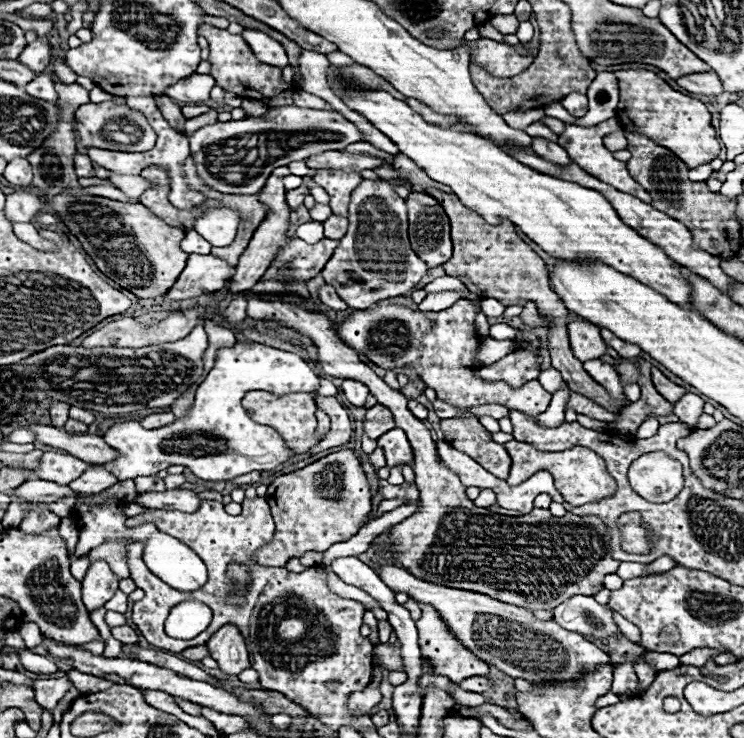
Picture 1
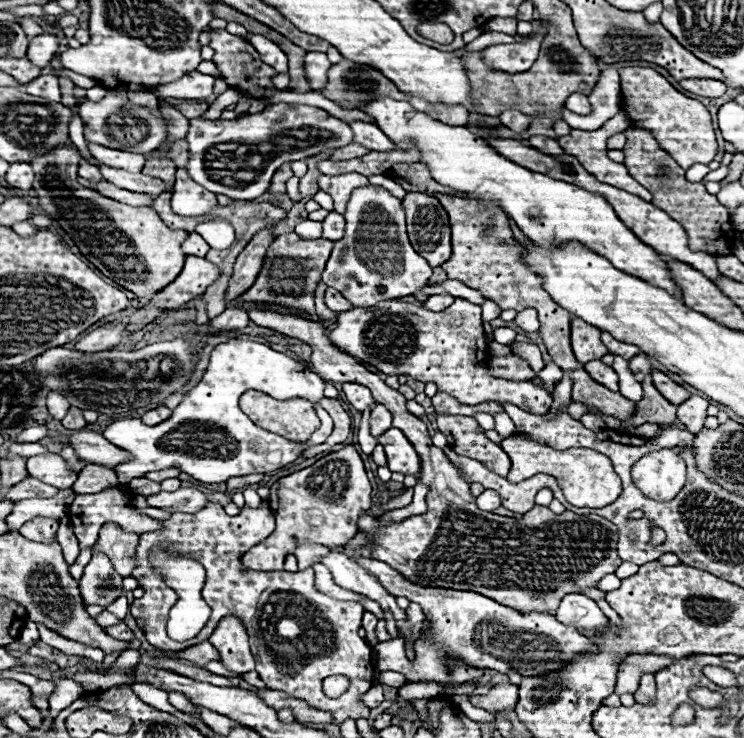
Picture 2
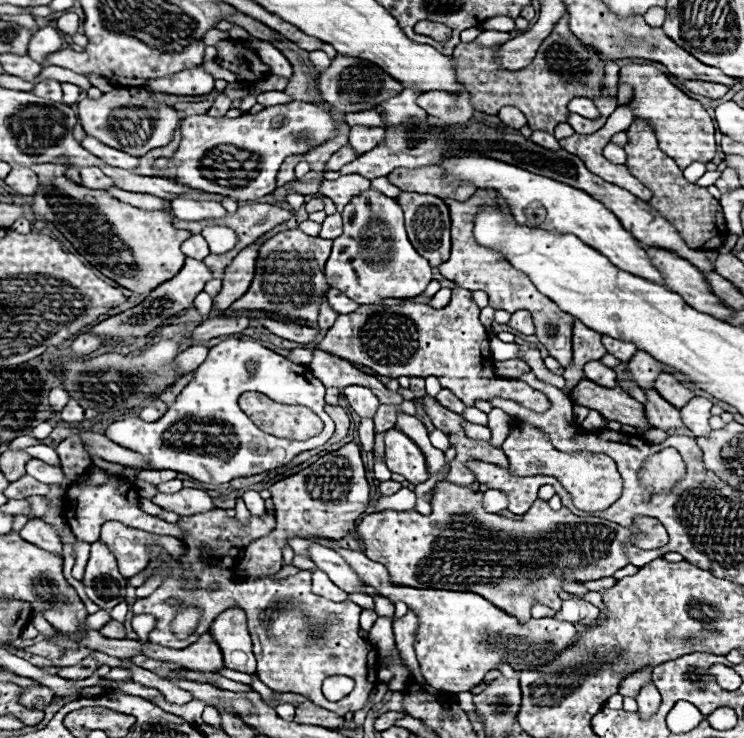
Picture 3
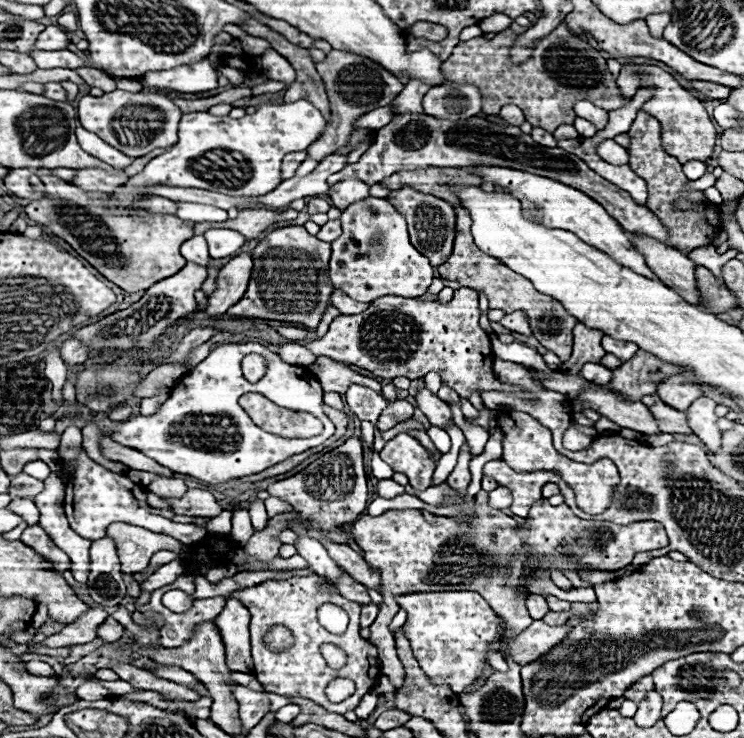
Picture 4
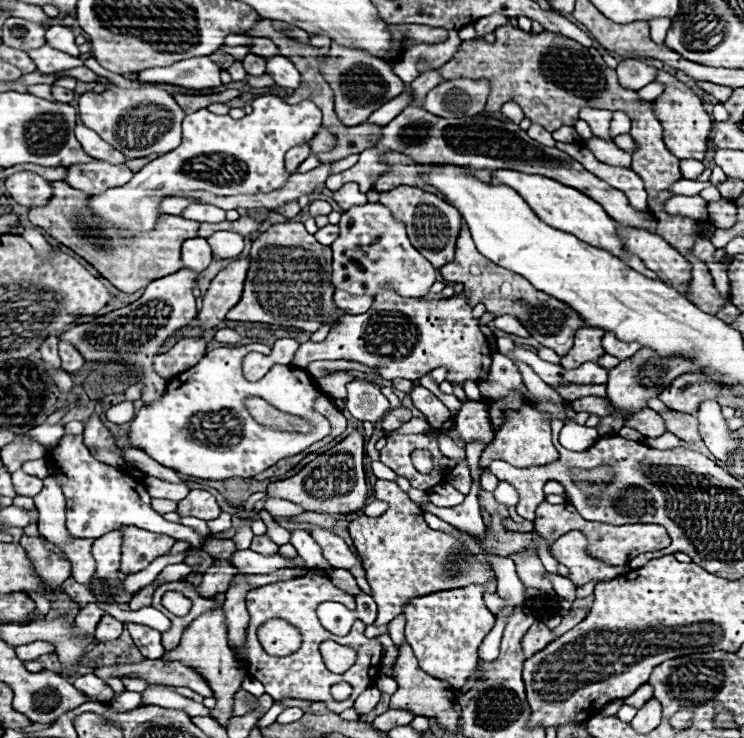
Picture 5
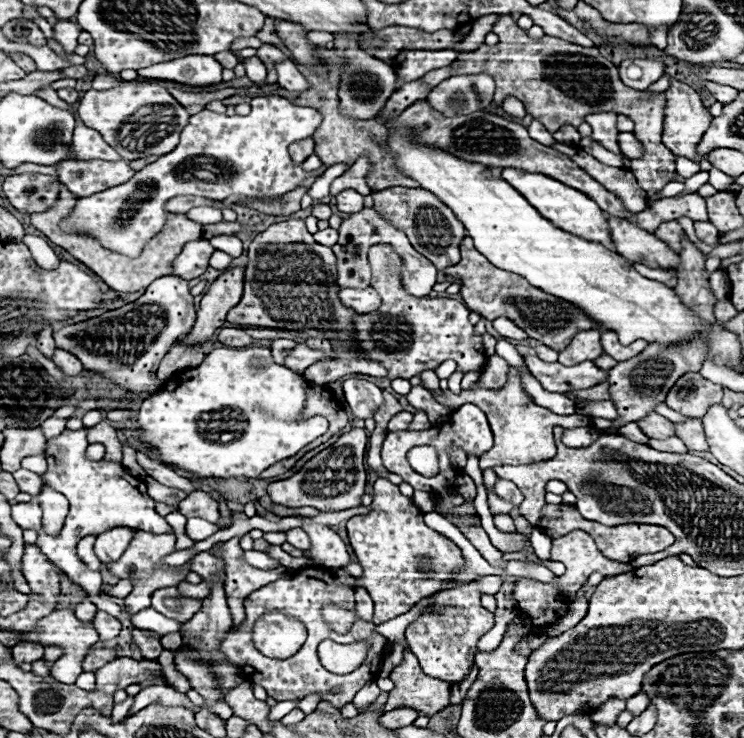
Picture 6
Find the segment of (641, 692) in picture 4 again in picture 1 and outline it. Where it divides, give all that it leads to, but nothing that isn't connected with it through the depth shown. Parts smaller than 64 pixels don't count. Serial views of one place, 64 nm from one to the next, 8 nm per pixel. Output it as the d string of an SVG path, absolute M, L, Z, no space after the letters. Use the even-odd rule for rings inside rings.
M644 652L642 658L654 668L654 670L666 670L666 668L676 668L680 662L674 654L666 652ZM632 660L624 662L622 666L616 668L614 682L612 682L612 692L614 694L630 694L630 696L638 694L638 678L634 674Z

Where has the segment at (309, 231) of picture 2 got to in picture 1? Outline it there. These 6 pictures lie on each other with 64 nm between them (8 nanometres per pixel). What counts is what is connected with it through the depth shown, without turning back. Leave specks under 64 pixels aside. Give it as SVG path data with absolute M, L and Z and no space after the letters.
M306 222L306 224L298 226L296 236L302 238L302 240L306 240L306 242L318 242L318 240L324 238L324 228L318 222Z

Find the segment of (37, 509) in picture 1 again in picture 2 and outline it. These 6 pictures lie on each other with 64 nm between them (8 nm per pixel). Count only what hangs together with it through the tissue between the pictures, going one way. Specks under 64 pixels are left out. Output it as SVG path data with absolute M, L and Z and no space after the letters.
M36 516L36 518L28 520L18 532L22 532L22 536L26 536L30 540L52 542L56 538L56 530L58 530L58 520L56 518Z

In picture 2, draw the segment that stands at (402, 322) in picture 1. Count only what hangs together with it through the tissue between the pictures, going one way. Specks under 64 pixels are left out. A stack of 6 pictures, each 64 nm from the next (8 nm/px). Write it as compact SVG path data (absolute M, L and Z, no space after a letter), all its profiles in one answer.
M456 298L454 304L442 312L412 308L412 304L398 300L384 300L378 306L380 308L354 308L340 314L330 332L330 342L388 376L408 374L420 382L434 382L438 392L446 392L466 406L510 402L530 414L546 414L550 410L550 392L542 386L488 376L488 342L478 304Z

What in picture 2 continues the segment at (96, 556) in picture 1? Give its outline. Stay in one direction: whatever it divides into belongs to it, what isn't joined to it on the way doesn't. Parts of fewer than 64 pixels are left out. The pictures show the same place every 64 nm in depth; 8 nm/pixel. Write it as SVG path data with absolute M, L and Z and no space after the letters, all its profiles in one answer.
M106 524L100 532L100 538L94 544L94 548L98 548L98 552L106 552L106 556L110 556L110 562L114 564L116 572L122 578L126 578L134 570L134 554L136 554L138 542L140 542L138 534L124 532L116 524Z

